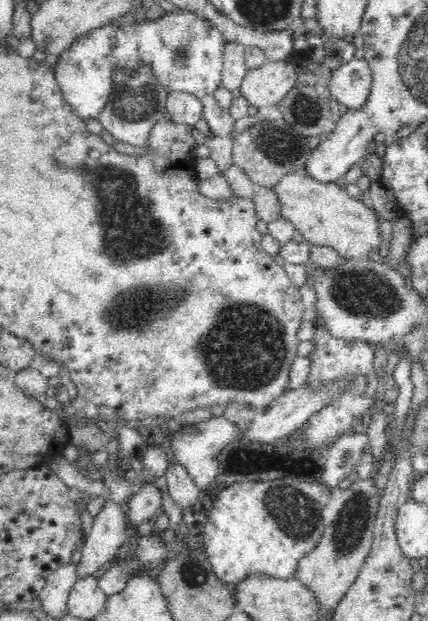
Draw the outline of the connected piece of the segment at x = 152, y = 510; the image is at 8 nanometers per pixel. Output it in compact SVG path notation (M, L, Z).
M144 484L132 495L125 521L138 526L151 517L156 517L162 509L162 492L154 484Z

